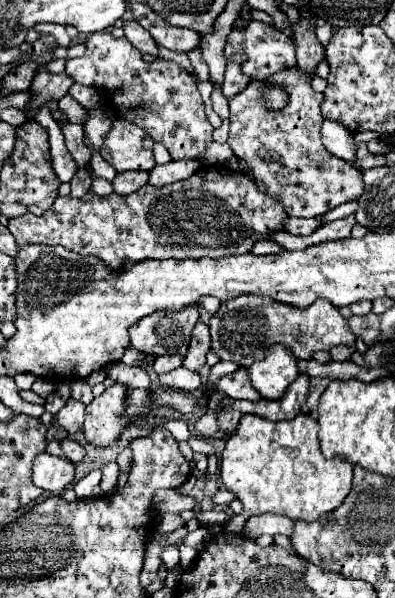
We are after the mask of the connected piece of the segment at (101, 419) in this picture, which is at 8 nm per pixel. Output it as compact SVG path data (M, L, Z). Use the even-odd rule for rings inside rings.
M114 384L86 406L84 436L90 444L112 446L120 438L126 428L118 416L120 406L124 406L124 390L128 390L124 384Z

